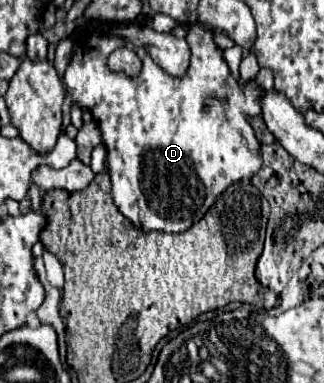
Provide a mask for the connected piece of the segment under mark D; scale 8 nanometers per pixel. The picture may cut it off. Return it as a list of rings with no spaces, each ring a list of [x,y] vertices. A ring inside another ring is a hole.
[[[198,27],[186,29],[188,29],[186,39],[192,49],[192,61],[182,77],[168,75],[166,71],[162,71],[158,63],[152,61],[144,47],[138,47],[128,39],[116,35],[88,35],[78,39],[70,65],[64,71],[66,99],[62,133],[66,133],[66,127],[70,123],[72,105],[78,105],[80,109],[88,109],[92,113],[102,133],[102,143],[108,151],[114,203],[124,217],[128,217],[138,229],[144,231],[166,231],[166,233],[186,231],[206,215],[212,203],[232,183],[244,177],[252,177],[262,167],[260,143],[254,137],[248,117],[260,115],[258,97],[264,89],[270,89],[274,85],[272,71],[260,69],[258,77],[248,83],[248,89],[240,89],[230,75],[222,51],[214,45],[212,33]],[[118,47],[128,47],[140,57],[142,61],[140,77],[128,77],[124,73],[114,75],[114,71],[108,69],[106,59],[112,53],[112,49]]]

